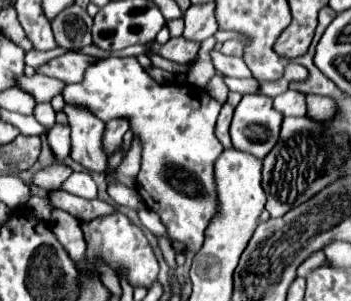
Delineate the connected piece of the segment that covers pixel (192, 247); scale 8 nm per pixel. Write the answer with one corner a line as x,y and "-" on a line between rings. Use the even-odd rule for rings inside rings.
135,56
99,58
85,72
83,82
65,86
63,98
71,106
87,108
93,116
97,116
103,122
109,122
113,118
129,120
129,130
141,140
141,170
137,176
137,192
141,194
145,206
159,214
169,238
183,242
188,251
197,253
205,239
205,228
211,222
211,216
215,214
213,164
223,152
223,146
219,144
219,140
215,140
215,120
219,116
221,104
215,98
211,98
203,88
179,82
155,82
139,66

